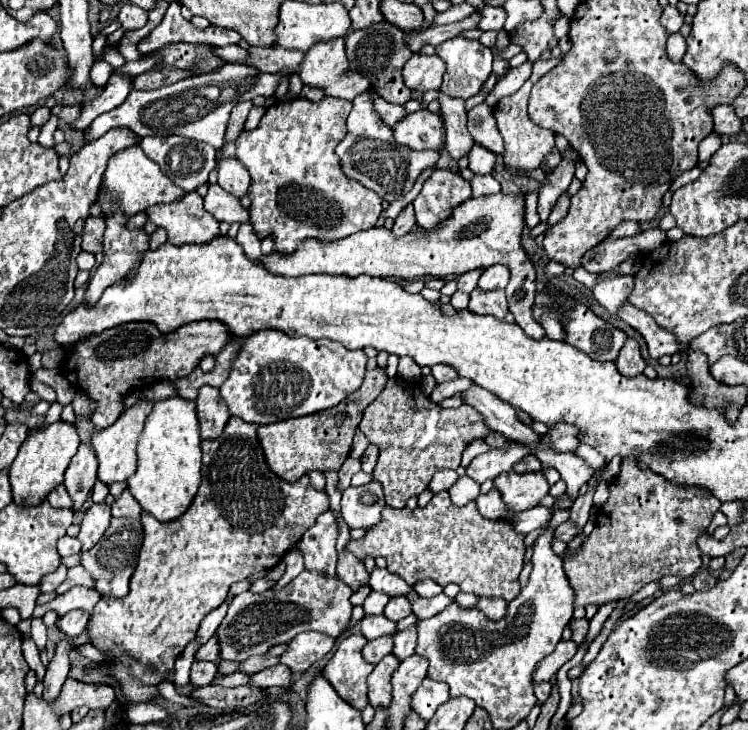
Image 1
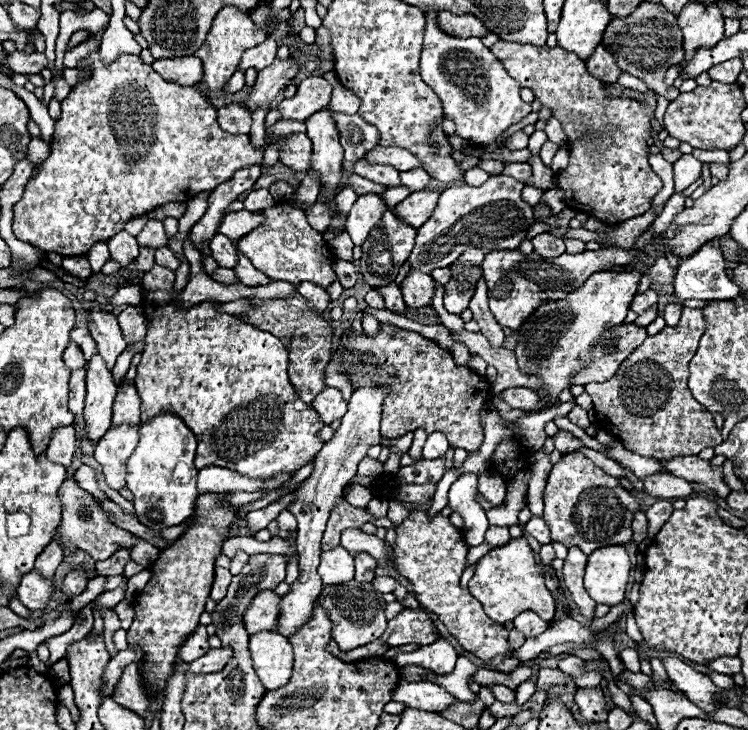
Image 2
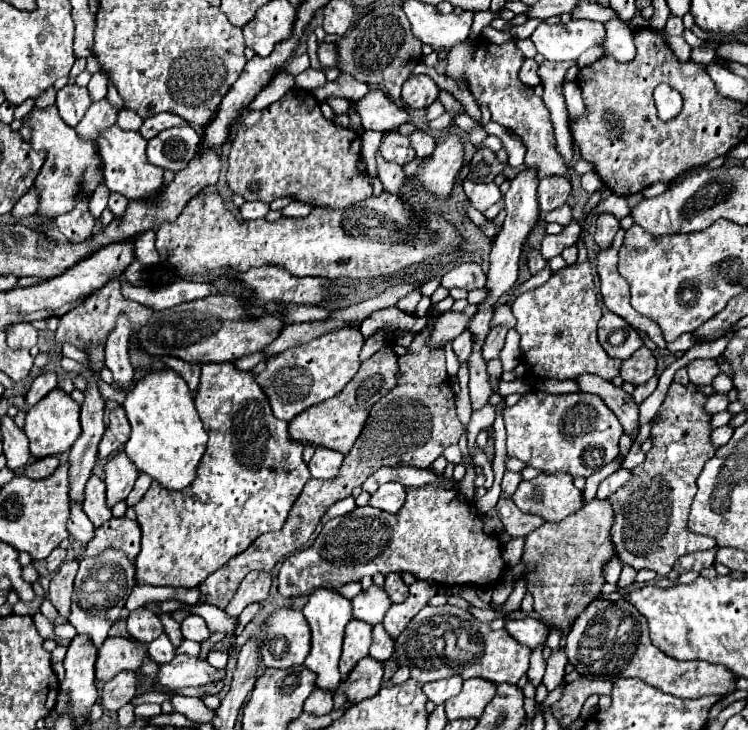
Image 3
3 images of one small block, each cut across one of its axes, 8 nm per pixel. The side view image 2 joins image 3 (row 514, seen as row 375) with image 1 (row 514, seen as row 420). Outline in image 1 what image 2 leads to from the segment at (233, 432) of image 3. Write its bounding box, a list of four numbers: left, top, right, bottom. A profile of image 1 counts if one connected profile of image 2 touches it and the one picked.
[86,418,330,704]

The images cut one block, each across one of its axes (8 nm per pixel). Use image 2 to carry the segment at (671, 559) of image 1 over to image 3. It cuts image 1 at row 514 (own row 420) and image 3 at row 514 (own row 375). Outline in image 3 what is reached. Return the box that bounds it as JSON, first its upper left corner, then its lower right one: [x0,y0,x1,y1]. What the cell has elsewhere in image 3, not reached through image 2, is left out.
[610,384,716,576]

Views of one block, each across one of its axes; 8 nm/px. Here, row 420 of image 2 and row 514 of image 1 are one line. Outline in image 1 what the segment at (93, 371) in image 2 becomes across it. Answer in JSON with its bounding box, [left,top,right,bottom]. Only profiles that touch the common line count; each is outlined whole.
[78,504,110,552]

